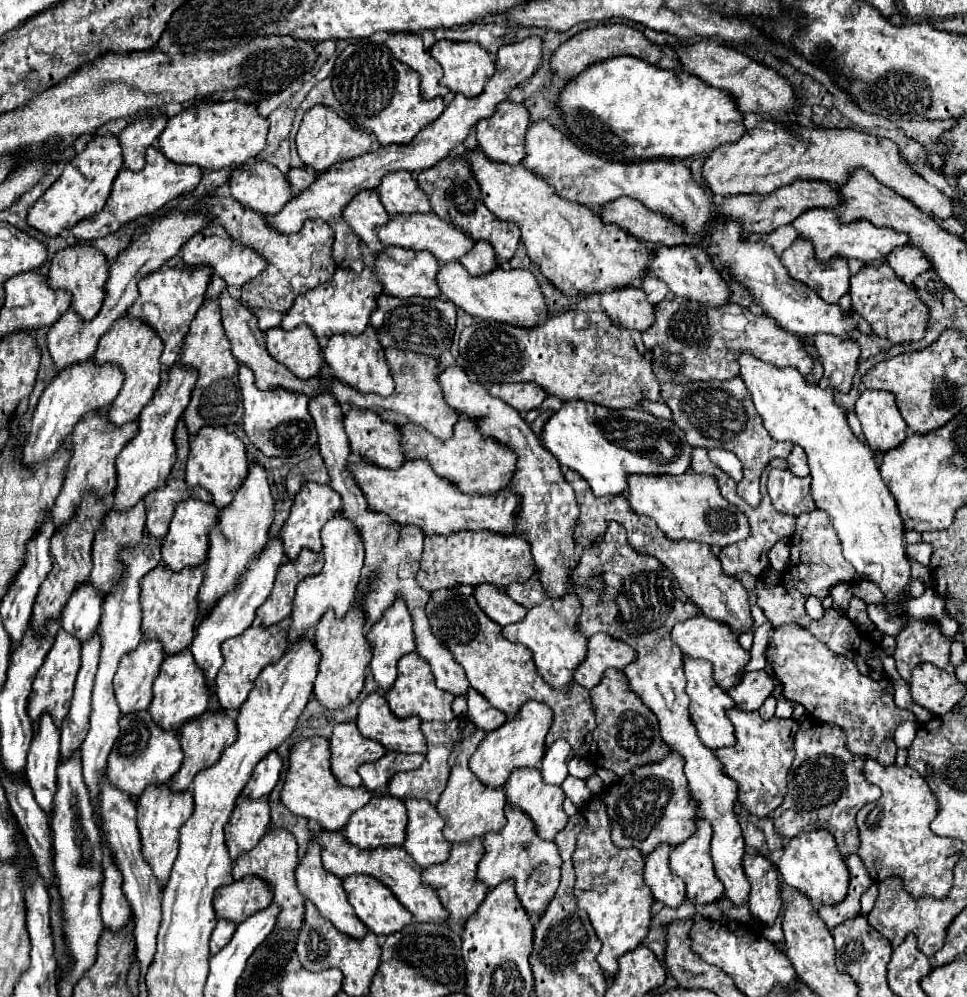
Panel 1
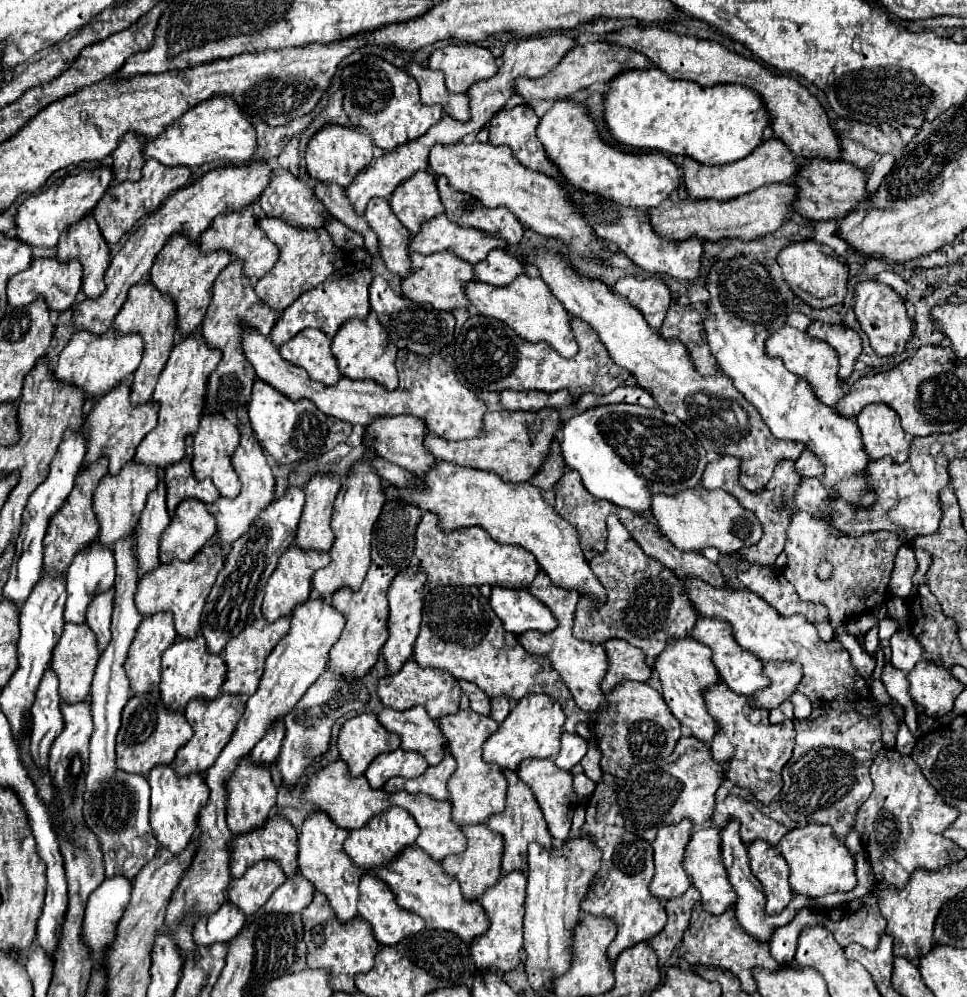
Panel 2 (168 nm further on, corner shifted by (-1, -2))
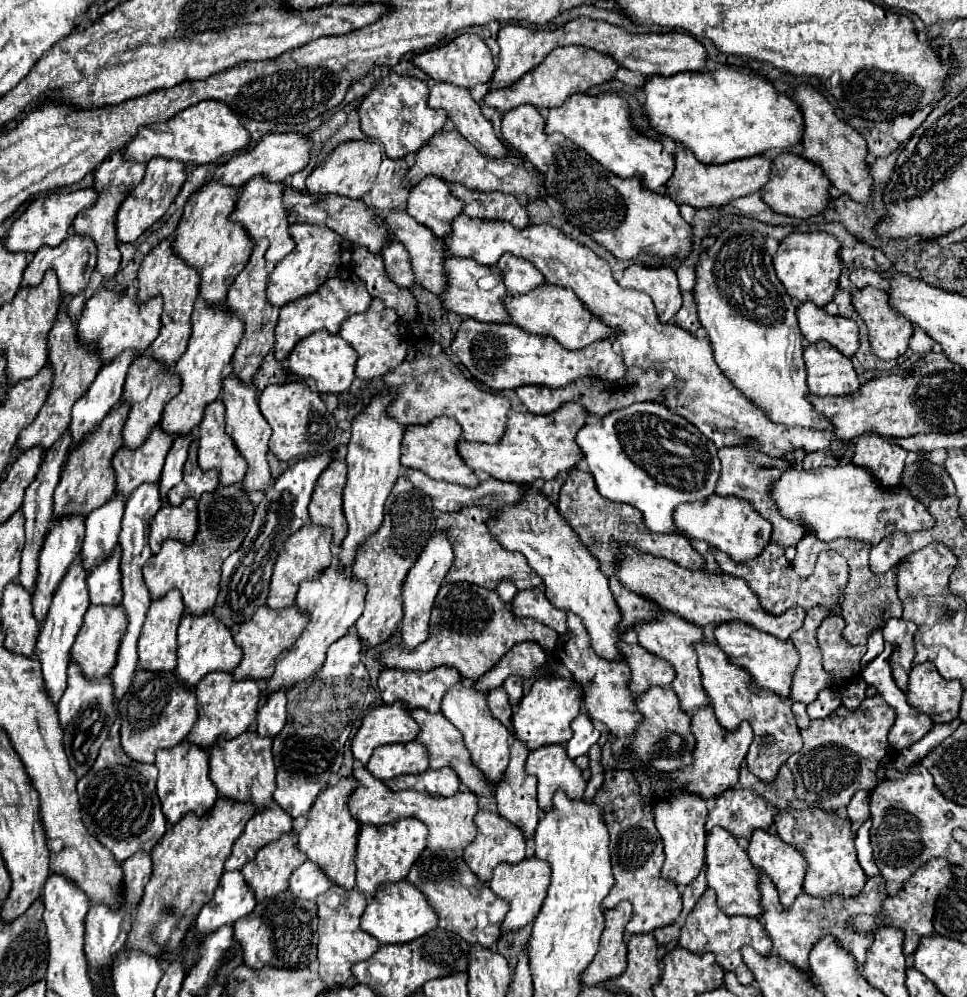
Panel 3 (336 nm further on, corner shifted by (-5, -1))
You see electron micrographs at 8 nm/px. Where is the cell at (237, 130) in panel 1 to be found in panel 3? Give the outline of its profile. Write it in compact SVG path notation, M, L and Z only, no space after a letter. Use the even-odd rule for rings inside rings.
M204 100L178 112L166 122L150 124L138 130L134 140L130 140L122 148L122 156L134 162L150 162L152 158L162 156L170 160L180 160L184 164L210 164L222 154L244 150L248 142L250 142L250 134L226 104L216 100Z

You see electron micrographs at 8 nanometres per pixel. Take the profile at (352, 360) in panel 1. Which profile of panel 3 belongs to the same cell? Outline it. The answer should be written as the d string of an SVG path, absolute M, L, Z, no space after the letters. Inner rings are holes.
M378 298L372 300L370 308L362 314L354 314L350 316L340 332L338 332L356 352L358 352L358 362L356 362L356 376L360 380L372 380L378 376L384 376L386 372L394 370L396 366L402 364L402 360L406 358L406 350L408 350L408 342L406 336L402 332L402 322L396 314L396 310L390 310L384 306L384 302L378 302Z

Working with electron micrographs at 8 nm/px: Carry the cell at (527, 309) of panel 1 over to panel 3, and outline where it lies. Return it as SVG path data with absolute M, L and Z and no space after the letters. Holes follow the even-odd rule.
M542 284L536 290L524 294L524 296L508 296L504 300L506 310L510 314L510 322L520 326L522 330L528 330L532 334L540 336L552 336L568 350L578 350L584 346L594 344L596 340L612 340L616 338L616 330L606 326L602 320L598 320L584 302L568 288L554 286L554 284Z

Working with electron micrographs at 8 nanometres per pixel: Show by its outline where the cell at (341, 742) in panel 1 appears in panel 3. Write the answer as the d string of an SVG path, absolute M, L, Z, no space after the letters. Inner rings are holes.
M394 702L392 706L382 704L364 716L362 726L352 740L352 754L356 760L366 764L374 748L382 744L410 742L416 736L418 722L402 702Z

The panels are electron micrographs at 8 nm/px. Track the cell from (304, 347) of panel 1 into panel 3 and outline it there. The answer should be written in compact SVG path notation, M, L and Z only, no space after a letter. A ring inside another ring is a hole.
M320 330L306 336L294 346L288 358L288 368L300 378L312 378L320 394L342 394L342 392L348 392L352 386L356 360L358 360L358 354L350 344L346 344L340 336L332 336L326 330Z

